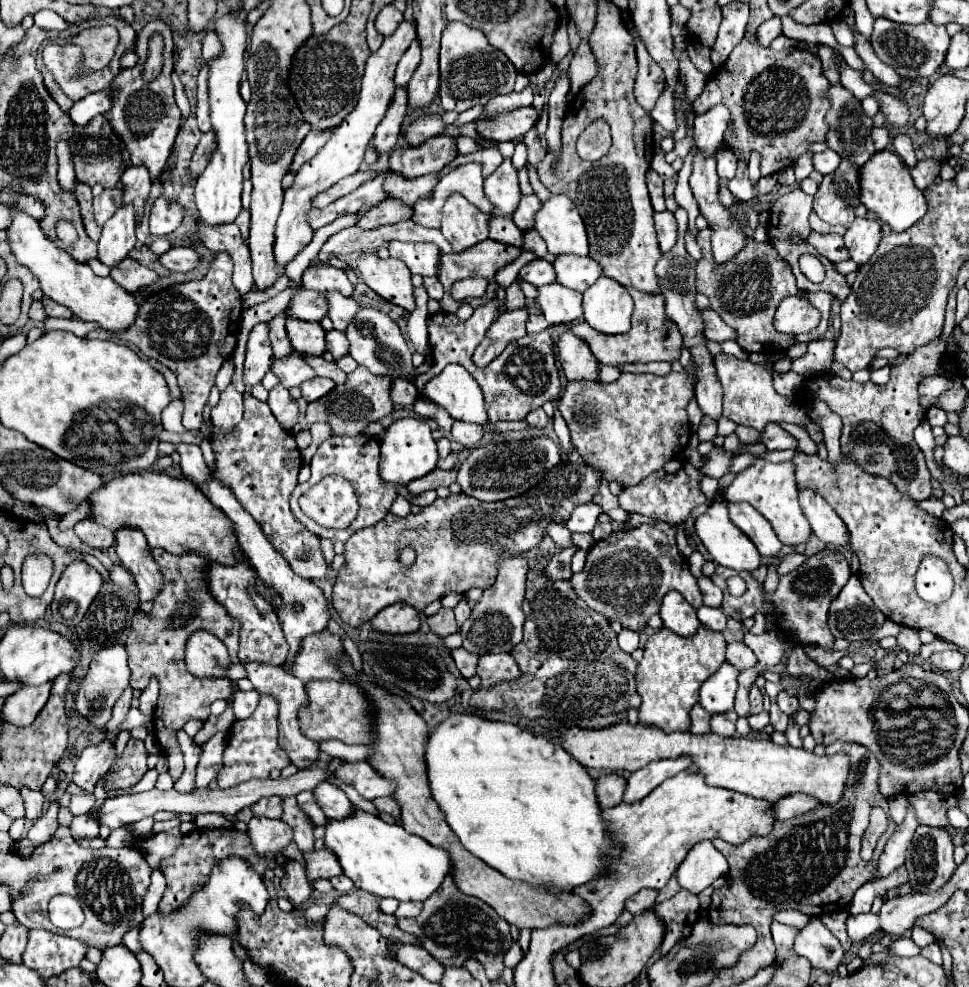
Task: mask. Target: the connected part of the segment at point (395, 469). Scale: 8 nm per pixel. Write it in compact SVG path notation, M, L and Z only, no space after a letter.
M400 418L390 428L386 428L382 438L382 456L380 456L380 476L386 482L408 484L410 480L426 476L430 470L434 470L436 462L438 462L436 442L432 438L432 430L426 420Z

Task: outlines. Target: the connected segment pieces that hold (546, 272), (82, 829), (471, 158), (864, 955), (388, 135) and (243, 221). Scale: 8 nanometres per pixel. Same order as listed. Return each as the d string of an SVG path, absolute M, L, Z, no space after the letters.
M532 260L528 262L522 270L520 270L520 278L534 284L534 286L540 286L540 284L550 284L554 282L554 272L552 272L552 264L548 260Z
M78 816L78 818L72 820L70 832L72 832L72 836L76 840L80 840L80 838L96 838L98 836L98 824L96 822L90 822L84 816Z
M480 148L478 152L472 152L472 154L458 154L456 160L452 160L452 164L448 164L438 176L442 178L442 174L448 174L452 168L458 168L460 164L466 164L466 162L478 162L478 164L482 166L484 176L488 176L488 174L492 174L492 172L496 170L496 166L498 166L502 160L504 160L504 158L502 158L500 150L484 150L484 148Z
M879 931L871 940L865 941L864 944L862 944L862 948L860 948L860 954L858 954L858 956L860 956L862 960L872 958L872 954L874 954L874 952L872 952L873 945L876 944L884 935L886 935L885 932Z
M396 88L394 100L384 116L384 120L378 124L376 134L374 134L374 150L376 154L386 154L394 148L398 136L400 136L400 128L404 122L408 110L408 96L406 96L406 88Z
M242 210L234 222L238 224L238 228L240 228L240 232L242 232L242 238L248 242L248 230L250 230L250 212L248 212L248 210Z

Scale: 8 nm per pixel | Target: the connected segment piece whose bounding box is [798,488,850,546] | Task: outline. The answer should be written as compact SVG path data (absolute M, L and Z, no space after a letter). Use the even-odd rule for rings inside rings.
M804 488L798 492L798 498L814 536L830 546L846 546L850 542L842 518L826 504L820 494L816 494L812 488Z

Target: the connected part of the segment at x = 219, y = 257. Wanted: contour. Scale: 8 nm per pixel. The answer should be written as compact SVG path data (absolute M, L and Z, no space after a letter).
M216 252L204 278L172 284L150 294L138 304L138 314L132 326L120 332L110 330L118 340L136 344L144 356L162 362L176 374L182 390L182 425L186 430L198 430L202 426L204 406L214 386L216 372L236 348L236 322L242 318L242 296L232 284L232 268L234 262L228 252Z

